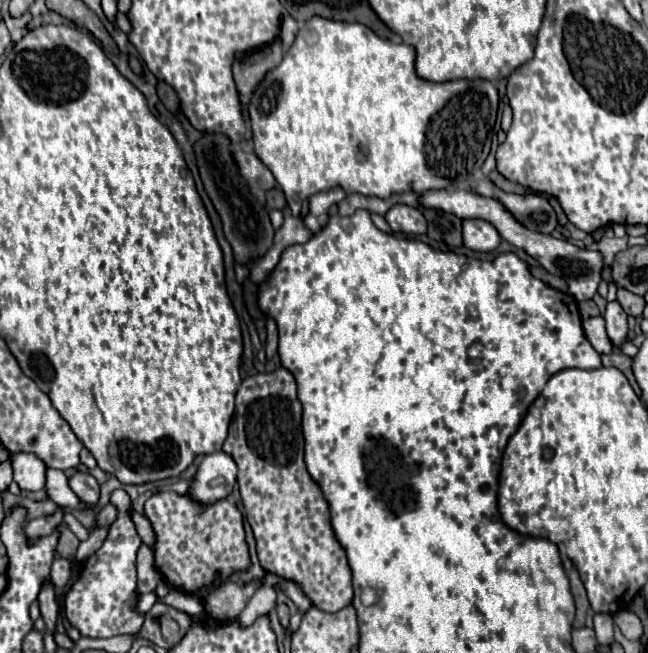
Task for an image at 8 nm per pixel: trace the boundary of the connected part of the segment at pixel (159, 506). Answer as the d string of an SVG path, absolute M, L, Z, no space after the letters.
M162 492L146 500L144 512L158 536L154 546L156 568L172 586L192 592L200 586L212 584L216 572L220 572L222 580L226 580L234 570L248 568L250 558L244 542L242 512L230 500L202 506L188 496Z

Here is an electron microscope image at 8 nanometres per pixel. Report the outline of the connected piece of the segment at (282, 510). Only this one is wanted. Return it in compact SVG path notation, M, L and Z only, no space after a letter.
M286 368L250 376L238 388L236 412L222 450L232 456L234 448L240 498L264 572L296 582L316 608L336 612L352 604L352 572L342 546L334 538L320 486L306 470L300 418L296 380Z

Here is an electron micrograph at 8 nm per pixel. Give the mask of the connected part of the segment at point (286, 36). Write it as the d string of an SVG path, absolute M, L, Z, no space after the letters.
M284 14L282 16L282 28L280 28L280 40L284 42L284 52L290 48L290 44L294 42L298 34L298 24L296 20L290 16L290 14Z

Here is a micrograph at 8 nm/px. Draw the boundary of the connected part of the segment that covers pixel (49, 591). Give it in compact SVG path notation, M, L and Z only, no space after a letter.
M44 582L44 586L40 588L40 594L38 594L38 602L40 602L40 612L46 622L46 628L50 632L54 632L54 624L58 618L58 600L56 600L52 582Z

